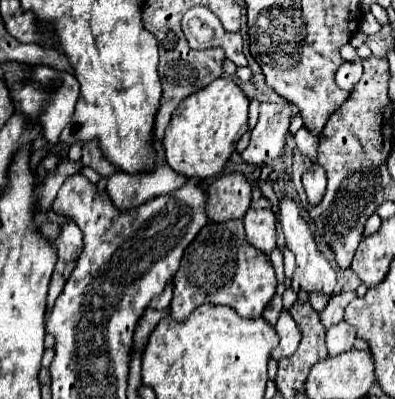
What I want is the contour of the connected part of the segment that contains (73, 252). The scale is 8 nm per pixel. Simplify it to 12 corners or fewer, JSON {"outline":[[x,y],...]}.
{"outline":[[68,220],[54,240],[56,270],[48,290],[48,312],[60,296],[84,246]]}

